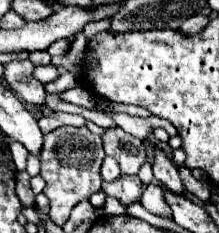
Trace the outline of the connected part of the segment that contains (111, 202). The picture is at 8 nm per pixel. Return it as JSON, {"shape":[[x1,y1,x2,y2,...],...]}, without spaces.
{"shape":[[108,197,104,203,104,215,122,215,122,213,126,213,126,207,116,197]]}

